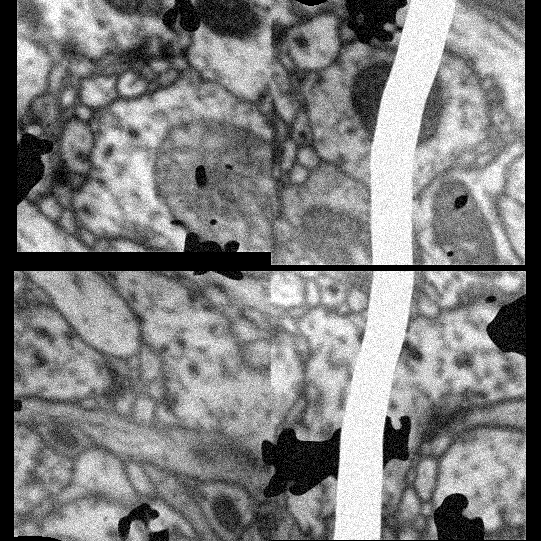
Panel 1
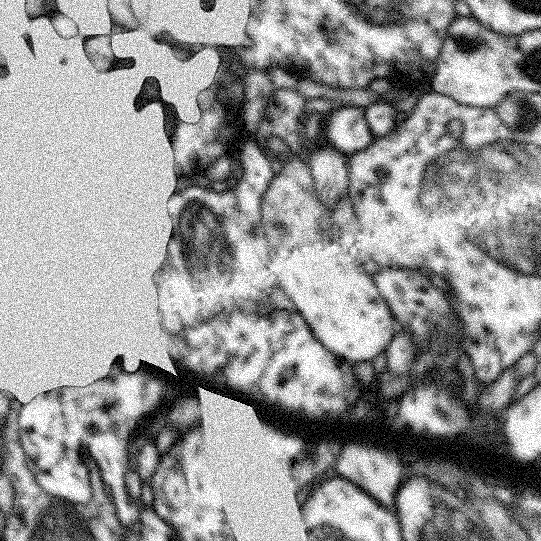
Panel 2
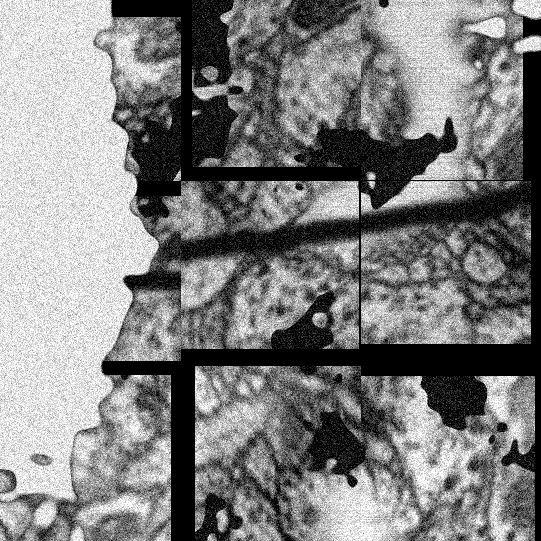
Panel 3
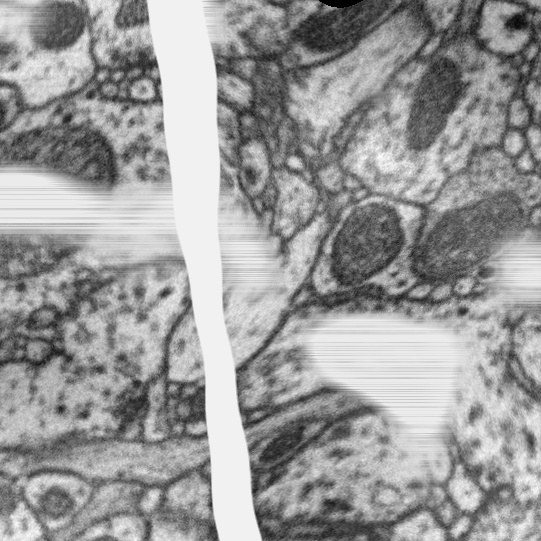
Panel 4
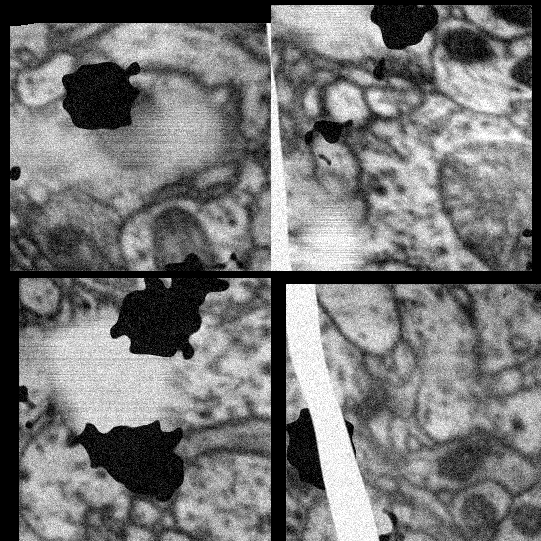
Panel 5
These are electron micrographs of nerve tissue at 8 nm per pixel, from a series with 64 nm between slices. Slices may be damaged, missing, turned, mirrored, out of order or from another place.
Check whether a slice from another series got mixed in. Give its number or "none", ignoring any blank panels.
none

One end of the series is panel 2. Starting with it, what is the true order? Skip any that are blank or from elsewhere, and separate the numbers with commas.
2, 5, 1, 4, 3

